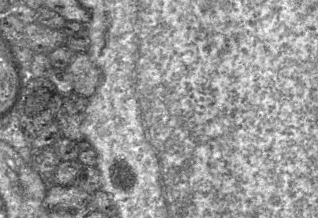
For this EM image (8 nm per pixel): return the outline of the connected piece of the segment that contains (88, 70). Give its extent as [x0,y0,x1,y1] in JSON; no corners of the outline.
[67,53,101,98]

